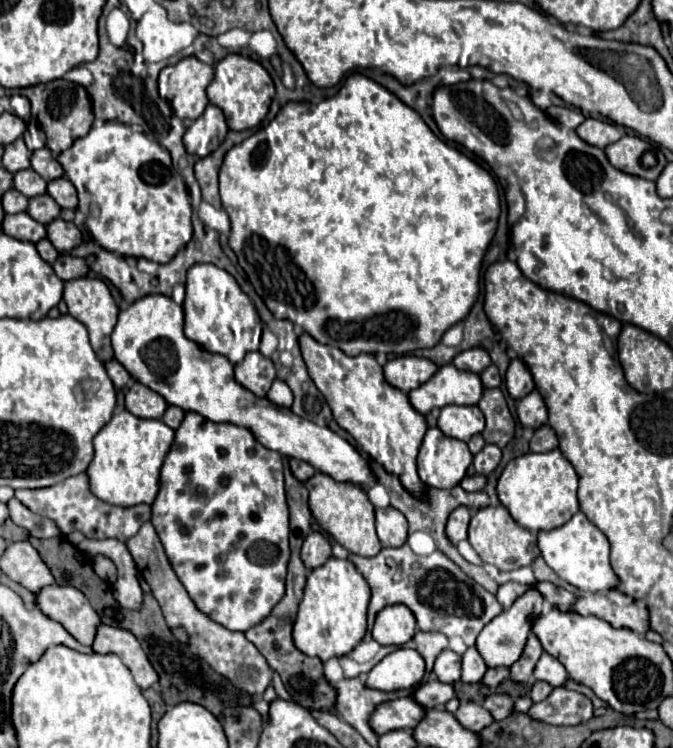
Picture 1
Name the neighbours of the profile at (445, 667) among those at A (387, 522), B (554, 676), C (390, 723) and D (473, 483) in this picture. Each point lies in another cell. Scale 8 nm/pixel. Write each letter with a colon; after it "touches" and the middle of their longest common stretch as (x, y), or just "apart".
A: apart
B: apart
C: apart
D: apart

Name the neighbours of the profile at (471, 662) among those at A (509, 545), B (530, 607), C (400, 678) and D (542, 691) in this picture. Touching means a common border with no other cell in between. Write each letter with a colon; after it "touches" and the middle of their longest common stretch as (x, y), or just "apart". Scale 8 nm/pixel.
A: apart
B: touches (481, 656)
C: apart
D: apart

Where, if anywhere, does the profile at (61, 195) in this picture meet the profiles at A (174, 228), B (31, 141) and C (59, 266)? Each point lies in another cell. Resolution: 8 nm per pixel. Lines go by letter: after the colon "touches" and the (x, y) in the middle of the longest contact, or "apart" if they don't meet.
A: touches (74, 188)
B: apart
C: apart

